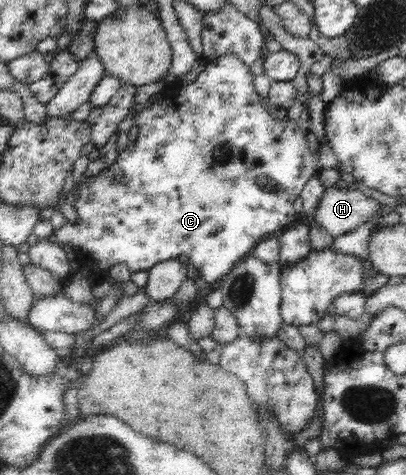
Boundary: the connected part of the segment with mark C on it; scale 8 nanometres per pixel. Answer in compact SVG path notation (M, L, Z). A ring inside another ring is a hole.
M227 53L222 57L208 60L197 78L186 85L171 85L162 91L162 97L158 103L147 101L142 110L135 117L138 128L138 137L131 141L122 151L118 152L116 160L101 171L97 176L85 177L83 175L79 194L74 202L74 209L77 212L78 221L71 223L66 221L61 228L53 230L57 240L73 250L75 256L81 256L81 270L87 270L87 277L93 281L108 279L109 269L117 264L125 264L131 273L149 271L160 262L177 259L183 255L192 261L193 266L199 271L201 277L209 284L217 284L235 266L252 253L257 243L264 240L265 236L271 236L279 230L287 228L289 224L294 225L298 215L293 208L293 201L300 196L305 183L315 173L319 173L317 159L309 151L305 133L299 128L297 121L289 119L278 119L275 113L259 103L261 95L253 89L253 78L255 73L247 66L239 55ZM267 176L275 182L275 190L267 191L257 184L257 178Z

